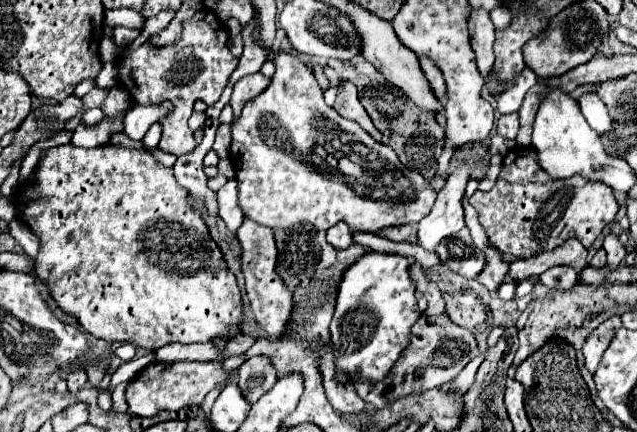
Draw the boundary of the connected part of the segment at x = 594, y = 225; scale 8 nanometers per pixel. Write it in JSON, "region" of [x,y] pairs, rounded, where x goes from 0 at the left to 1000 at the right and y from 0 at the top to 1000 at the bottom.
{"region":[[[816,336],[791,363],[779,428],[766,447],[747,442],[735,465],[747,484],[750,512],[776,572],[810,600],[829,600],[851,581],[867,581],[895,549],[904,549],[920,576],[926,576],[945,530],[970,493],[964,447],[948,433],[948,424],[917,424],[911,405],[892,419],[860,414],[841,377],[841,350]]]}

